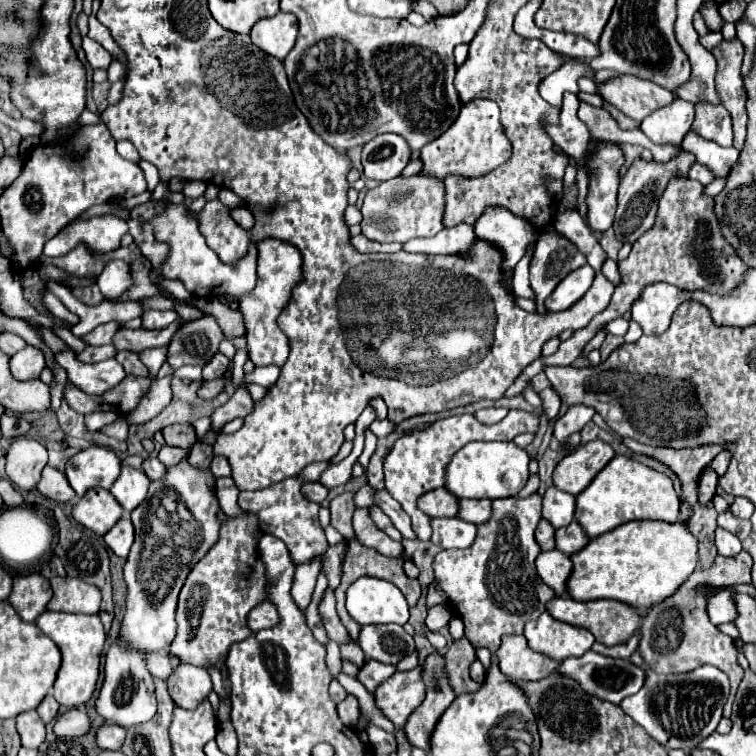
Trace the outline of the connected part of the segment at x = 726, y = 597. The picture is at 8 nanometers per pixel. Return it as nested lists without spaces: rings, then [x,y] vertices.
[[[725,590],[709,598],[707,602],[707,614],[711,622],[723,624],[723,622],[733,622],[735,620],[735,606],[733,606],[733,592]]]

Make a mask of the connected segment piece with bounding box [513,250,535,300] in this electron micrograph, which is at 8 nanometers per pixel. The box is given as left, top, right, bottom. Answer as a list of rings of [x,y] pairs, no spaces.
[[[531,250],[525,252],[525,256],[519,260],[515,266],[515,278],[513,278],[513,292],[517,298],[531,298],[535,300],[533,292],[529,290],[529,274],[527,274],[527,264],[531,260]]]

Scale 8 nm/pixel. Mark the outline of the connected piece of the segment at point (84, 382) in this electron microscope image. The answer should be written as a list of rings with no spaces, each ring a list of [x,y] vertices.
[[[67,350],[55,360],[67,370],[69,380],[87,394],[103,394],[125,378],[125,370],[115,358],[103,360],[99,364],[81,364],[75,360],[75,352]]]

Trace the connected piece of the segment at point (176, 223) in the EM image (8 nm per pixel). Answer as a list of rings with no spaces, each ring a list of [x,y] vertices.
[[[165,204],[165,210],[153,220],[153,236],[157,242],[165,242],[169,246],[167,260],[161,266],[161,272],[165,278],[173,280],[179,278],[183,280],[185,288],[195,294],[197,298],[201,296],[231,296],[235,300],[241,300],[245,294],[251,294],[255,284],[257,284],[257,246],[255,242],[249,244],[249,250],[243,258],[225,264],[219,260],[219,256],[207,248],[203,234],[199,232],[199,222],[197,218],[189,216],[187,204]]]

